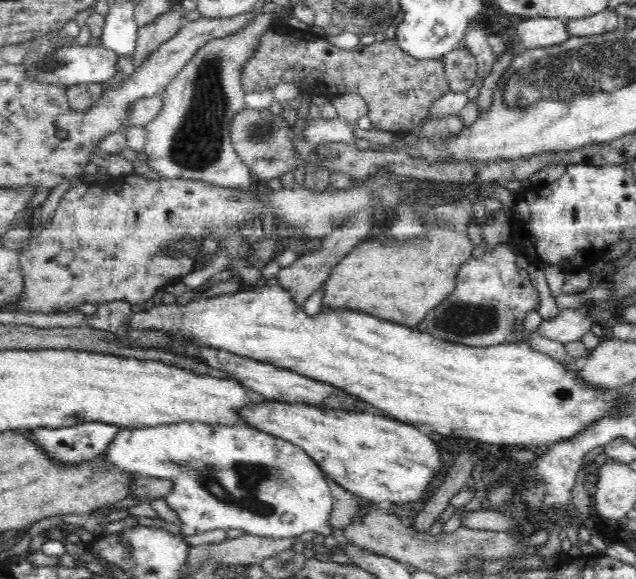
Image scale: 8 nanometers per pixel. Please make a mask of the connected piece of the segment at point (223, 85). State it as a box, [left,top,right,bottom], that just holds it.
[145,21,273,189]

